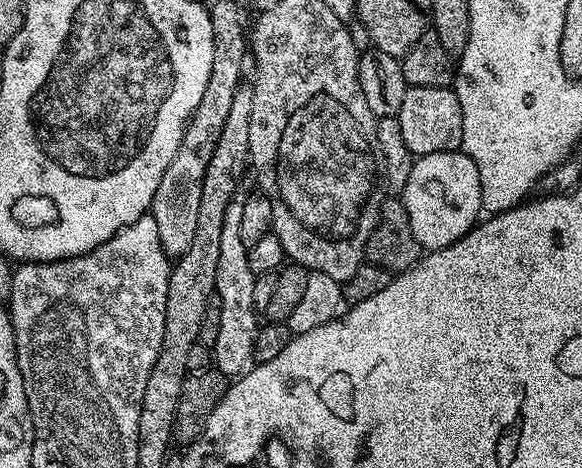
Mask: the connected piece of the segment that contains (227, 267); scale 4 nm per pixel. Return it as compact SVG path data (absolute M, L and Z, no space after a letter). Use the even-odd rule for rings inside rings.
M232 201L226 209L224 227L220 229L220 259L216 261L214 295L220 309L220 337L212 348L212 363L227 377L237 377L251 366L254 359L254 342L260 328L260 315L252 305L255 276L248 269L246 247L240 241L241 202Z

